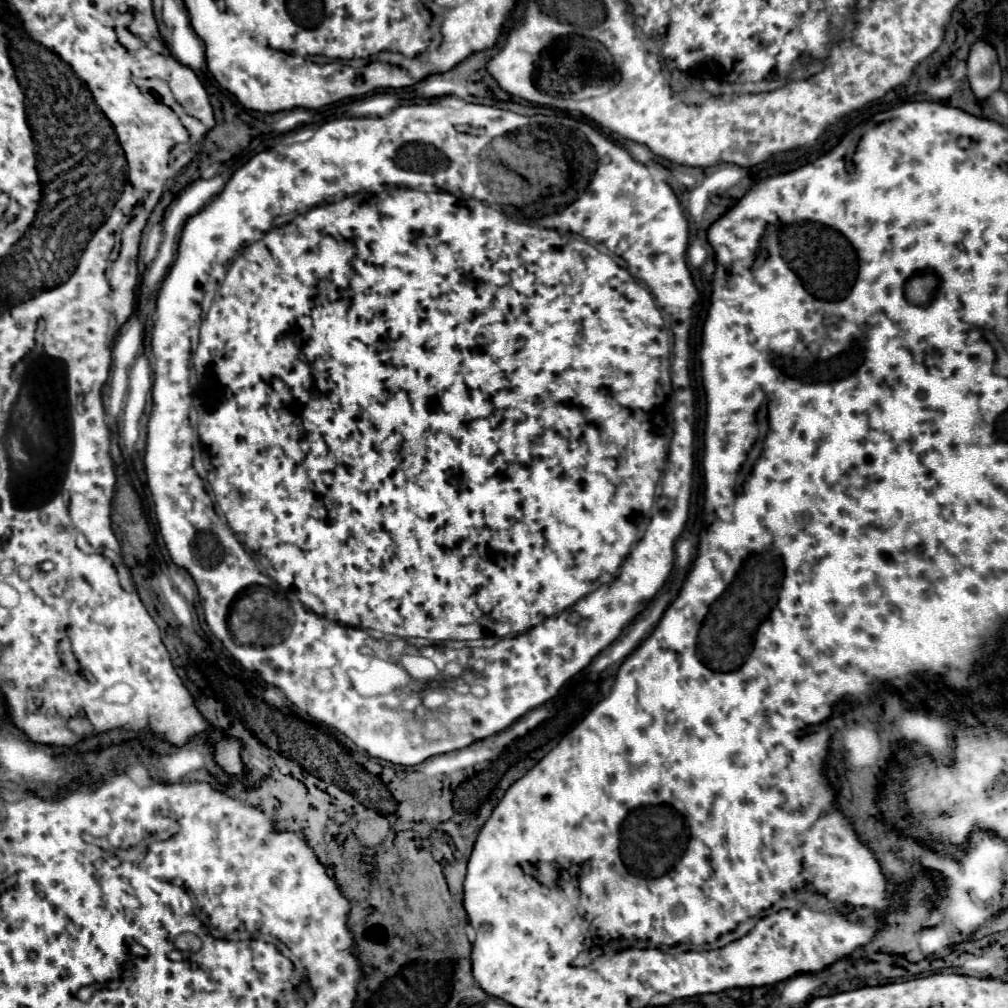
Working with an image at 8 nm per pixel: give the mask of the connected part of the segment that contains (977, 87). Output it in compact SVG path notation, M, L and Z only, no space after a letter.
M987 41L973 43L967 59L967 77L973 93L979 99L987 99L1001 85L1001 67L997 51Z

